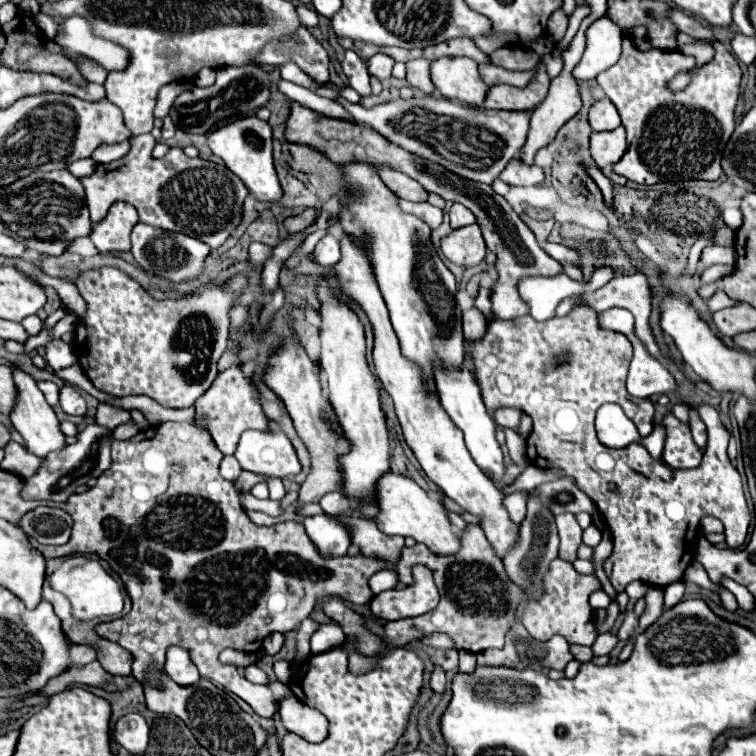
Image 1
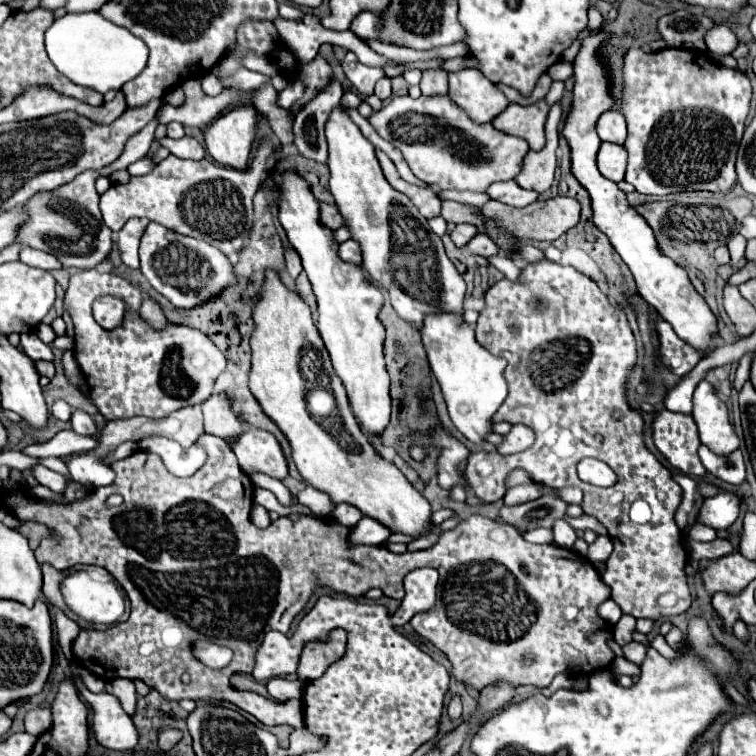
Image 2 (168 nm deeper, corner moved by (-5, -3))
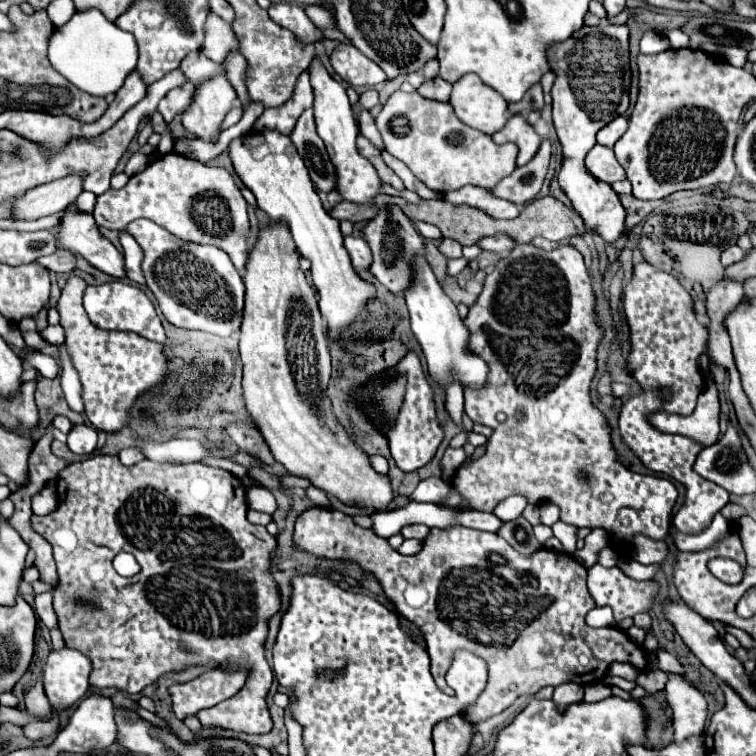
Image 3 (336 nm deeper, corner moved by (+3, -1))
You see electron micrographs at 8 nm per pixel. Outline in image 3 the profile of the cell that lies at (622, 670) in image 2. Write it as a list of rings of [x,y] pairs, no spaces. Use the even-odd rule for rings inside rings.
[[[641,671],[641,673],[637,675],[635,683],[637,683],[639,687],[643,687],[645,691],[653,693],[653,691],[659,691],[659,689],[665,687],[665,679],[667,679],[667,677],[665,677],[663,671]]]

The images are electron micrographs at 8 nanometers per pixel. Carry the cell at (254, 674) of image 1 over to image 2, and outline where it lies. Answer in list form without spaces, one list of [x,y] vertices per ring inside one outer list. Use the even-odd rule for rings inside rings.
[[[271,679],[267,683],[267,691],[271,697],[275,697],[277,701],[289,701],[289,699],[301,699],[303,697],[303,691],[305,691],[305,683],[295,679],[295,681],[289,681],[289,679]]]

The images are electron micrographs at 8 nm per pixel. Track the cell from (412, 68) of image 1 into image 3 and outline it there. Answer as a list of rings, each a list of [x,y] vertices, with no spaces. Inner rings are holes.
[[[435,77],[435,79],[427,79],[419,89],[417,89],[419,95],[427,97],[427,99],[435,99],[435,101],[449,101],[449,95],[451,95],[451,83],[441,79],[441,77]]]

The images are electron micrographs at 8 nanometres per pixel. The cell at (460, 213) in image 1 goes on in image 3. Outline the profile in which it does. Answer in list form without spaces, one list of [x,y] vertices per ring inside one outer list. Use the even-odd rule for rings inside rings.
[[[443,239],[441,245],[439,245],[439,249],[441,249],[441,253],[443,253],[445,257],[455,259],[455,257],[461,257],[461,249],[463,249],[463,245],[457,243],[457,241],[453,241],[453,239]]]

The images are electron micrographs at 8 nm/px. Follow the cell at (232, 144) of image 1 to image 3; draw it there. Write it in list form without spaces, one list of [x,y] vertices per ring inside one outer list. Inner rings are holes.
[[[215,77],[215,81],[205,81],[199,85],[195,101],[183,113],[183,127],[197,139],[215,141],[221,133],[225,115],[233,109],[237,99],[235,89],[227,77]]]

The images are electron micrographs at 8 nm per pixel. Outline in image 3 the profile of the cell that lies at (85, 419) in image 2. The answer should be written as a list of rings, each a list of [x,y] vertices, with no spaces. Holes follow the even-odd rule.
[[[73,425],[71,431],[67,433],[67,445],[73,453],[83,455],[83,453],[91,453],[97,445],[97,429],[91,425]]]

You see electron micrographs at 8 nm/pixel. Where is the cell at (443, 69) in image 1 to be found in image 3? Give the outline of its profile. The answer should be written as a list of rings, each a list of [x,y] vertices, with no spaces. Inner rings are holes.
[[[467,73],[453,83],[449,103],[465,125],[487,135],[499,131],[505,125],[505,117],[509,117],[507,101],[475,73]]]

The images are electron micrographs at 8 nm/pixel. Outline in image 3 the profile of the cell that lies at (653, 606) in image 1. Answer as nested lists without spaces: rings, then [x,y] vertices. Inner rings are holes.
[[[667,673],[667,699],[673,707],[675,721],[675,743],[683,743],[683,739],[699,737],[705,731],[707,723],[707,701],[701,691],[691,687],[681,675]]]

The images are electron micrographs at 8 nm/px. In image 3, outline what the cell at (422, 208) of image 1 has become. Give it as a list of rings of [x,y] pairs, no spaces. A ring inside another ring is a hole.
[[[417,221],[415,227],[417,227],[417,231],[419,231],[427,241],[431,241],[431,239],[439,239],[439,237],[441,237],[441,231],[439,231],[435,225],[429,225],[429,223],[423,223],[423,221]]]

